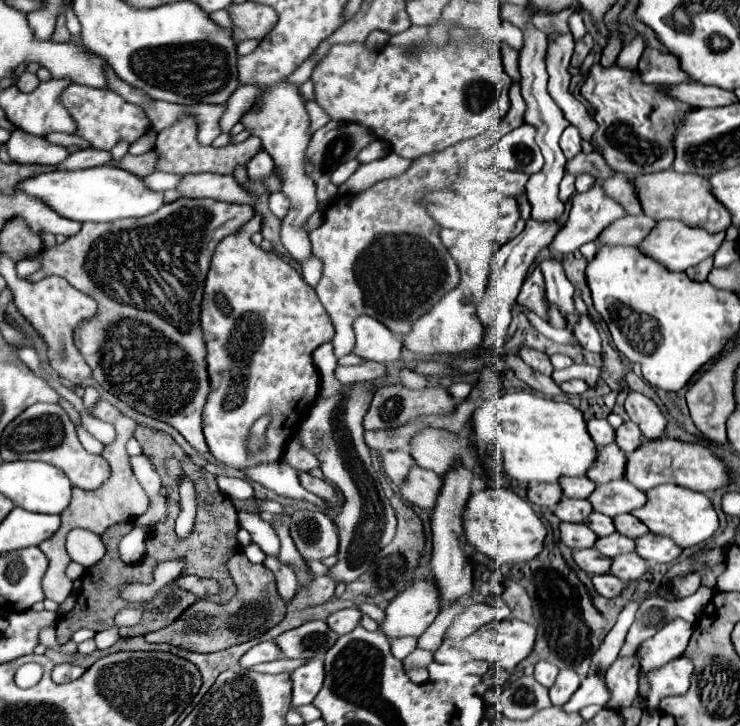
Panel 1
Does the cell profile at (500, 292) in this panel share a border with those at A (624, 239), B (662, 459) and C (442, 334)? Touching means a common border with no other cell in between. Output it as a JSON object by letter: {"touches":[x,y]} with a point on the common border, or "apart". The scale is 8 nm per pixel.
{"A":"apart","B":"apart","C":{"touches":[483,325]}}

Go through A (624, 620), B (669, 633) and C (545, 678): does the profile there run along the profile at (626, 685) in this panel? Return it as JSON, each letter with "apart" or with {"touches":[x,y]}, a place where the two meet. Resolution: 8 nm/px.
{"A":{"touches":[612,662]},"B":{"touches":[639,673]},"C":"apart"}

